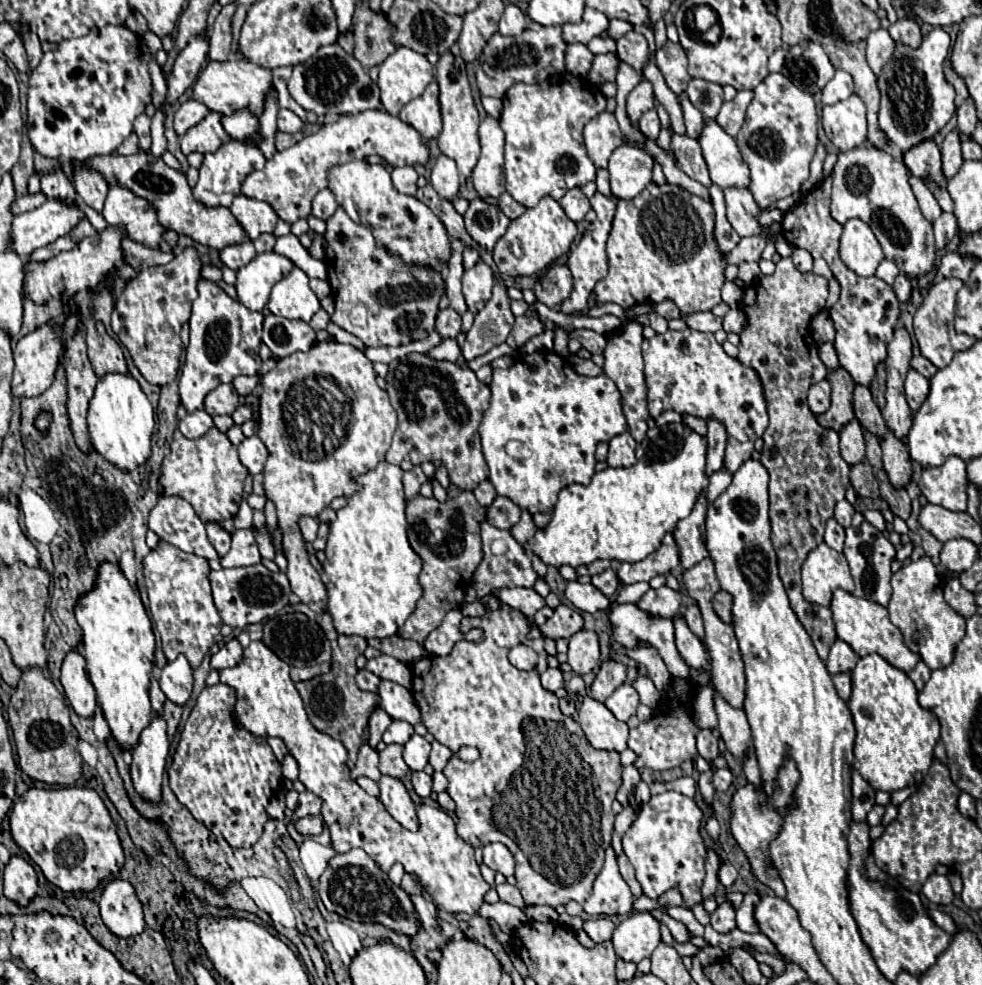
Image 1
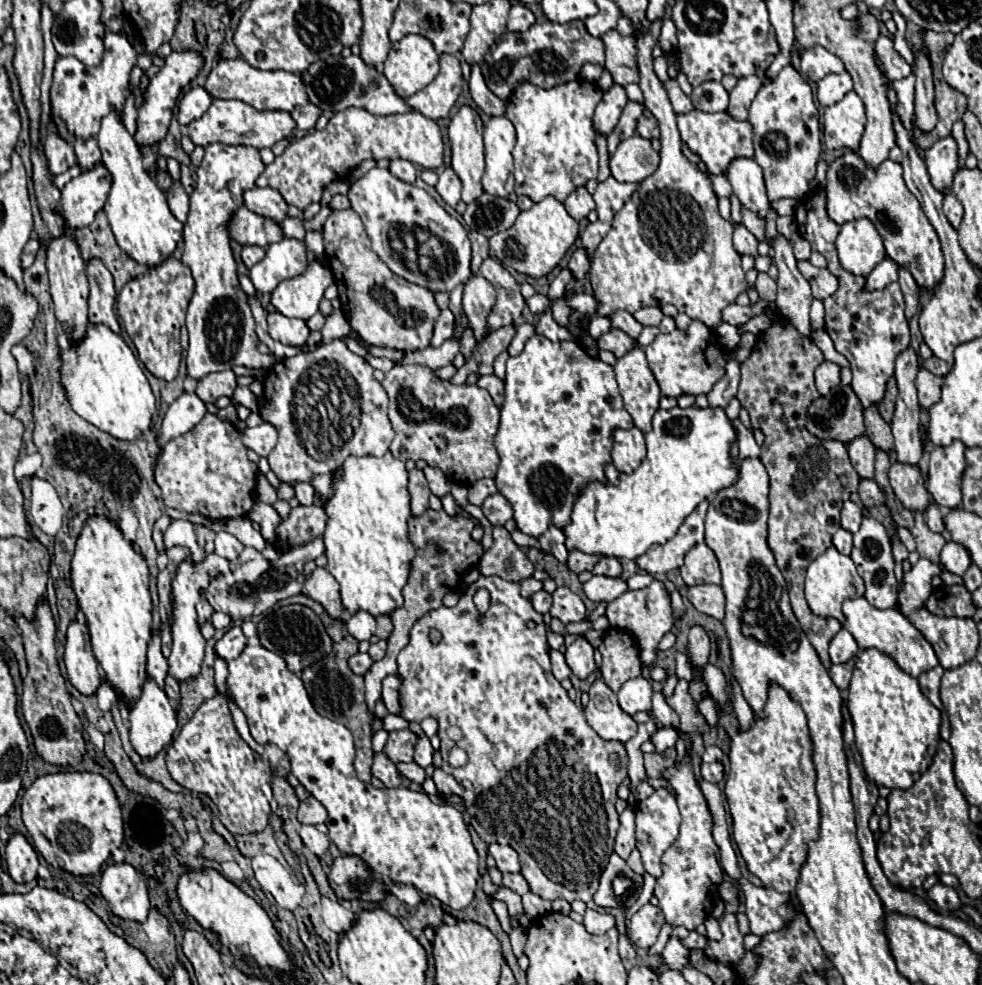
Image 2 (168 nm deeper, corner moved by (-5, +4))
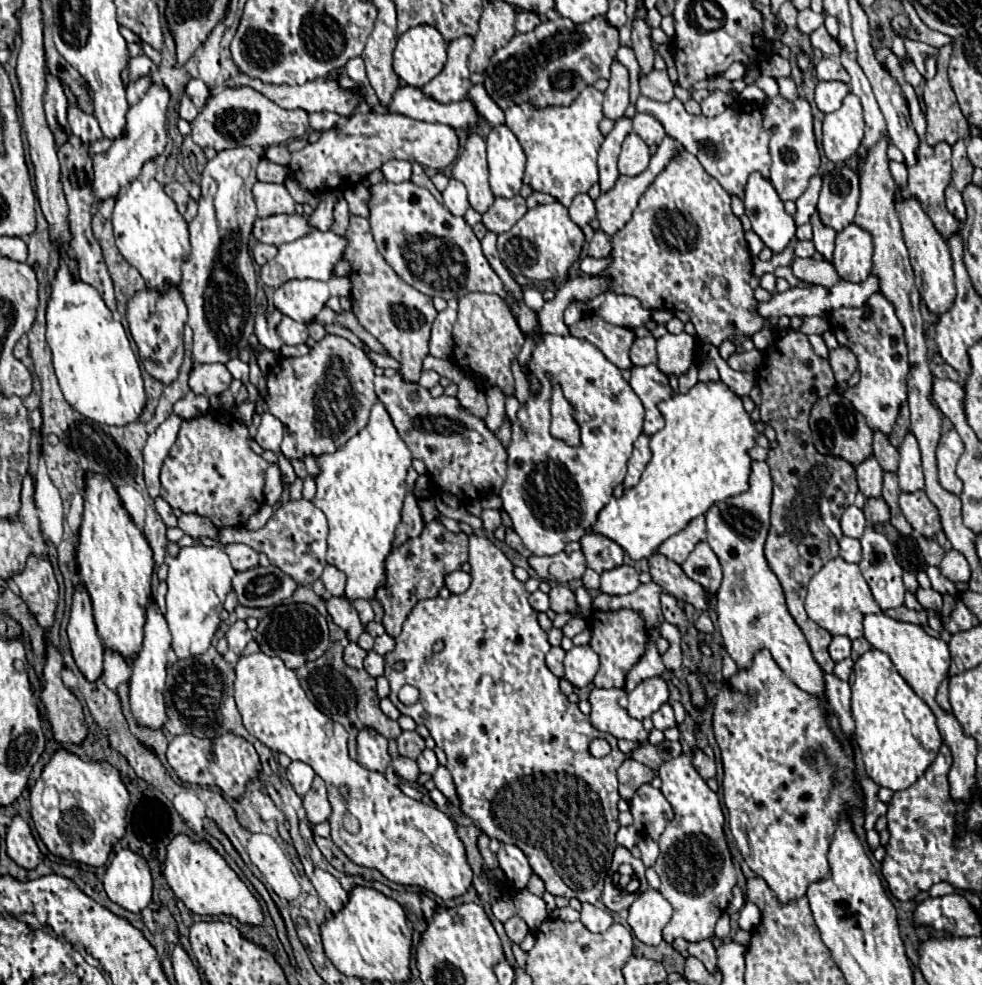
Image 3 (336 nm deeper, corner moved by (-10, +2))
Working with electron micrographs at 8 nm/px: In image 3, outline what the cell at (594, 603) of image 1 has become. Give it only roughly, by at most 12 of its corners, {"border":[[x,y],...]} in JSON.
{"border":[[627,564],[601,574],[599,592],[631,594],[641,584]]}

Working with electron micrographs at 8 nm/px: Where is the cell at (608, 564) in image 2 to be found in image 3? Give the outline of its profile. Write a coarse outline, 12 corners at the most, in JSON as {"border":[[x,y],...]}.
{"border":[[585,534],[581,550],[597,574],[623,566],[623,548]]}

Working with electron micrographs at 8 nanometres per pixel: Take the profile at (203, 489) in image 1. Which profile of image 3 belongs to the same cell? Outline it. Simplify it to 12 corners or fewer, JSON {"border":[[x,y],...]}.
{"border":[[223,410],[185,420],[161,498],[217,528],[263,506],[267,460]]}

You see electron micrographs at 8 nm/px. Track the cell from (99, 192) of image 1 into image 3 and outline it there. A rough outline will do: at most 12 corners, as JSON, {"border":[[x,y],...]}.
{"border":[[69,98],[69,126],[71,132],[89,146],[103,138],[93,116],[75,106]]}

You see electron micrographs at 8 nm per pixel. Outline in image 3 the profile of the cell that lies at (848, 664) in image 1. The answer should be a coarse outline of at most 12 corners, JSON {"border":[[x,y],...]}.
{"border":[[833,636],[829,654],[833,662],[851,656],[851,640]]}

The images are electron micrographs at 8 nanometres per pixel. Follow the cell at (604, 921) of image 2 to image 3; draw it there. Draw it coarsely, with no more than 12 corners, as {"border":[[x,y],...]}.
{"border":[[583,904],[581,922],[591,932],[605,932],[613,916],[605,908]]}

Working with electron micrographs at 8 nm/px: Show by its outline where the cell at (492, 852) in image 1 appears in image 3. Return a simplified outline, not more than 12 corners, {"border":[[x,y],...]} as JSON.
{"border":[[501,844],[499,866],[515,890],[523,890],[533,870],[513,844]]}

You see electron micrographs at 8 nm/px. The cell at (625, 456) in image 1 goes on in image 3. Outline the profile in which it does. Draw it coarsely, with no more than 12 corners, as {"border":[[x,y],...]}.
{"border":[[641,434],[627,462],[625,488],[639,482],[651,460],[649,438]]}

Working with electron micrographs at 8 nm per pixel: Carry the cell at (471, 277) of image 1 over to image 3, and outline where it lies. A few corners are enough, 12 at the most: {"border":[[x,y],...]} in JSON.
{"border":[[499,294],[459,300],[453,356],[513,394],[521,332]]}

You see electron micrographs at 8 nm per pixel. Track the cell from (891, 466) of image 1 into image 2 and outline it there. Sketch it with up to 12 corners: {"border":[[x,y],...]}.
{"border":[[894,462],[890,486],[906,510],[924,512],[928,490],[916,466]]}

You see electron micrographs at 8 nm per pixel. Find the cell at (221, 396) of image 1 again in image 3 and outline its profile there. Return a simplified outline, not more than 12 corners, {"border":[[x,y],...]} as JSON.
{"border":[[195,364],[189,386],[197,396],[213,396],[231,386],[223,364]]}

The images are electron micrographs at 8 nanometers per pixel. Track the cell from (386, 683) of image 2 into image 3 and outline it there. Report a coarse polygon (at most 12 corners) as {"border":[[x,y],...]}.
{"border":[[371,650],[365,670],[373,678],[385,676],[383,656]]}

